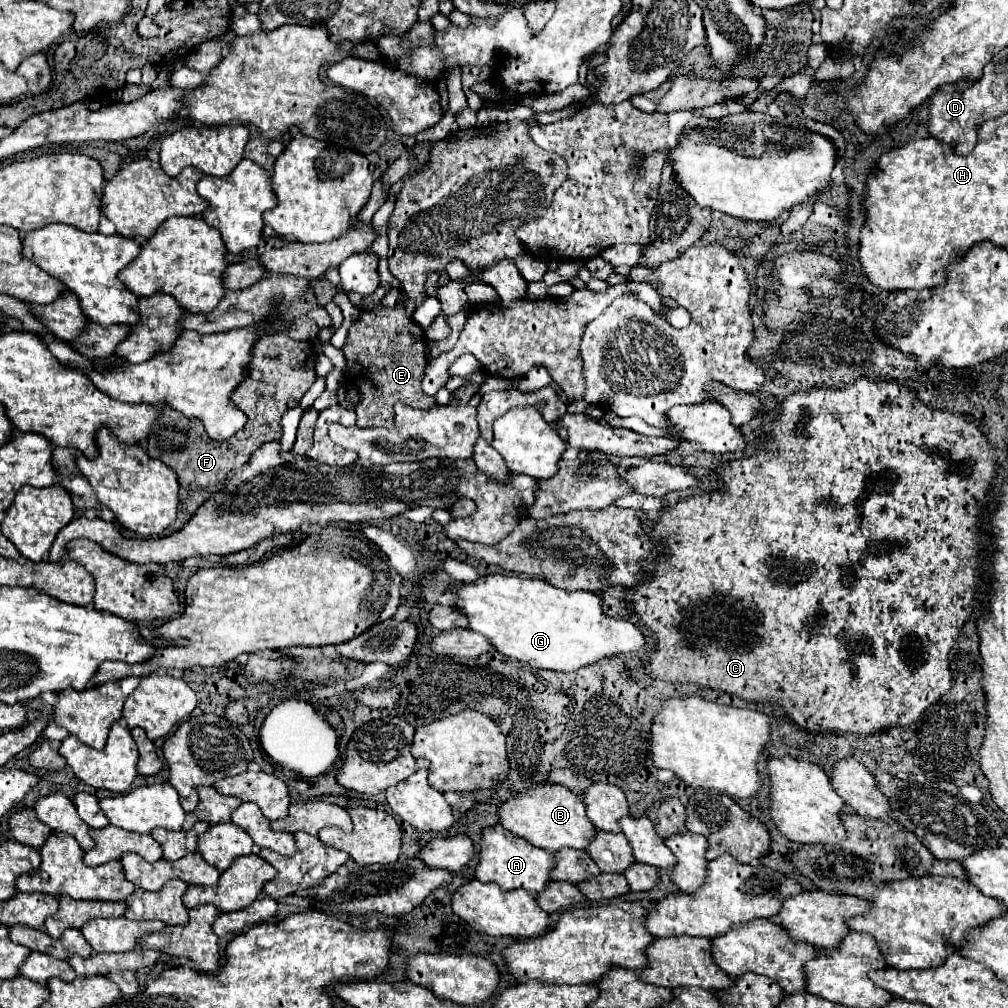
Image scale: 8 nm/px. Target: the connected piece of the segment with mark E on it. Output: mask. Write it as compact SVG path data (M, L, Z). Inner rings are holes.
M402 291L396 307L378 305L376 309L366 311L366 317L358 317L358 321L350 327L348 343L342 351L350 363L362 365L350 367L348 375L352 379L346 379L360 391L360 401L354 407L358 413L358 427L392 427L396 401L418 409L436 407L436 397L426 397L426 393L422 393L422 373L428 365L426 335L424 329L408 315L404 307L406 297L408 295ZM356 375L364 375L364 379L354 379Z

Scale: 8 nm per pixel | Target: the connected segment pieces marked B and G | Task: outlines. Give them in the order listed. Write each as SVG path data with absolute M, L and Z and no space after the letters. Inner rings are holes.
M546 783L546 785L532 787L518 799L510 799L502 803L500 823L504 829L512 831L514 835L550 853L556 853L558 849L566 849L566 847L586 851L586 845L594 839L594 833L598 833L598 829L594 829L592 821L586 817L584 807L586 805L580 795L572 793L562 785Z
M488 575L474 583L464 583L458 589L460 601L456 607L468 617L470 629L486 635L490 643L502 655L518 659L532 665L534 669L552 669L552 671L576 671L602 659L616 657L622 653L636 653L644 649L646 637L642 631L626 619L604 615L602 597L592 591L564 591L548 581L530 579L520 575Z

